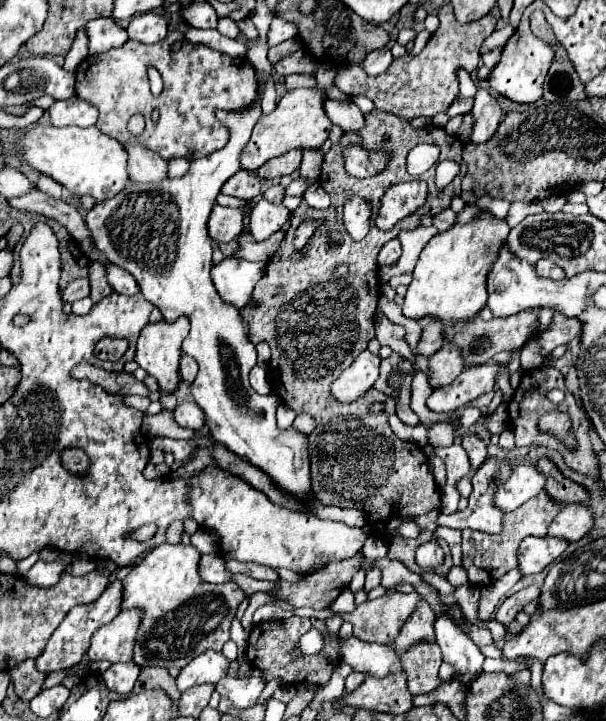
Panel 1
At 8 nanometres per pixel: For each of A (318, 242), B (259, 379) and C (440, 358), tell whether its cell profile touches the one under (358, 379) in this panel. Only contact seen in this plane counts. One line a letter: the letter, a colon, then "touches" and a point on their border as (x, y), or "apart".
A: touches (335, 379)
B: apart
C: apart

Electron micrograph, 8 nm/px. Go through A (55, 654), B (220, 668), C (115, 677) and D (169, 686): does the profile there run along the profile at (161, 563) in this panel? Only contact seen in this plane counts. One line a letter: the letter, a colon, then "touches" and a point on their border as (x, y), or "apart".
A: touches (122, 596)
B: touches (198, 655)
C: touches (136, 664)
D: touches (159, 666)

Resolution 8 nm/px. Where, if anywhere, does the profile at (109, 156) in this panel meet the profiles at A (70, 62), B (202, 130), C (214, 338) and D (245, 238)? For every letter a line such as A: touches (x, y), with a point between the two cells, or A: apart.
A: apart
B: touches (109, 135)
C: touches (116, 194)
D: apart

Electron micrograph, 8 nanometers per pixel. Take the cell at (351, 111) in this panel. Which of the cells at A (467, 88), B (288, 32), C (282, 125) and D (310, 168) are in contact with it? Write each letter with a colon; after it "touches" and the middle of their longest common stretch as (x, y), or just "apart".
A: apart
B: apart
C: touches (325, 113)
D: apart

